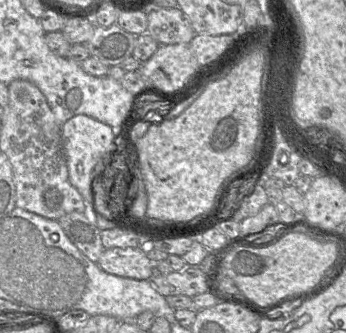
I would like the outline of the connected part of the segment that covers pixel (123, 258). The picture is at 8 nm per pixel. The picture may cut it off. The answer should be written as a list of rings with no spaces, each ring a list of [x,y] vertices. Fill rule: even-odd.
[[[147,248],[104,249],[97,264],[109,274],[137,280],[151,280],[155,264],[146,255]]]

